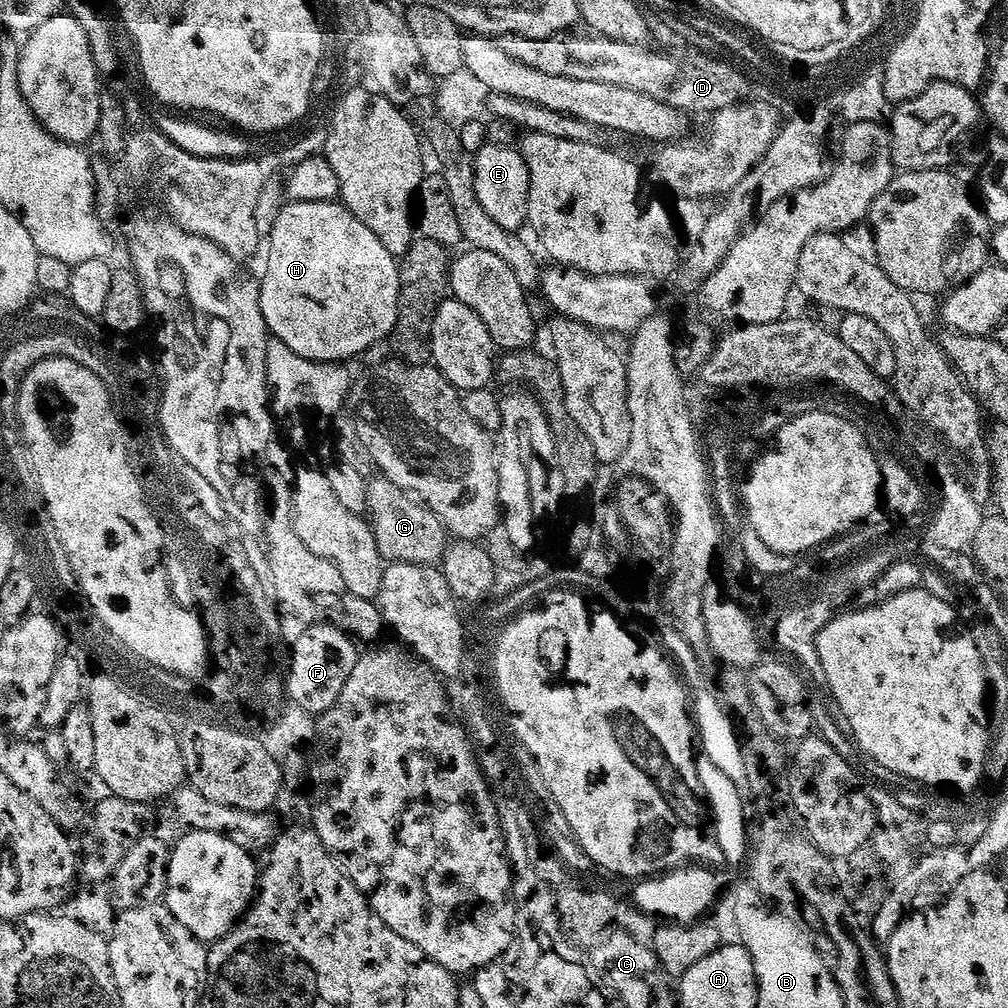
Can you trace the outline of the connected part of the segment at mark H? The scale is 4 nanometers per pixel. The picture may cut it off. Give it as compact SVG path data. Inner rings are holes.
M294 200L285 203L281 213L278 214L278 218L274 221L273 228L266 235L266 247L269 252L266 274L259 277L258 280L262 318L266 322L269 333L279 343L286 345L290 350L294 350L294 354L298 354L307 360L321 362L348 360L351 356L356 356L359 352L366 351L371 344L378 343L383 336L384 339L391 337L392 327L396 321L398 302L400 301L400 270L397 257L392 256L390 250L386 250L386 246L382 246L382 242L378 242L378 238L374 233L355 214L345 208L343 203L336 200L319 200L318 202Z

